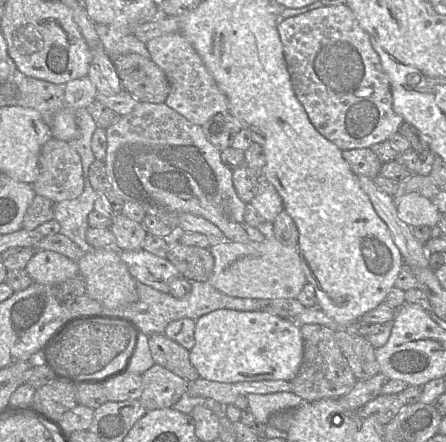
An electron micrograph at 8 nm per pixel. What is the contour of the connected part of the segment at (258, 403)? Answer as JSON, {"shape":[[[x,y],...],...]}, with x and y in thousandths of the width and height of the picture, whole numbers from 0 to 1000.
{"shape":[[[619,887],[608,891],[558,891],[552,896],[556,923],[572,952],[596,957],[608,939],[641,925],[664,925],[679,903],[650,887]]]}

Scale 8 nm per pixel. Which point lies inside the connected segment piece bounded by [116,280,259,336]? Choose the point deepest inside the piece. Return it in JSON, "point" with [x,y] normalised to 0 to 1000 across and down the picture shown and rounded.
{"point":[345,701]}

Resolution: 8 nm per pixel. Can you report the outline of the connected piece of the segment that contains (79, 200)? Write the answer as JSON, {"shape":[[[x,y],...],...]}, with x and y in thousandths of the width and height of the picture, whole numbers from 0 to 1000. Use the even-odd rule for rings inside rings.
{"shape":[[[188,405],[188,430],[168,450],[141,452],[121,464],[121,491],[135,507],[135,527],[168,548],[188,570],[204,570],[213,561],[193,545],[200,516],[197,486],[211,475],[211,457],[220,441],[200,405]]]}

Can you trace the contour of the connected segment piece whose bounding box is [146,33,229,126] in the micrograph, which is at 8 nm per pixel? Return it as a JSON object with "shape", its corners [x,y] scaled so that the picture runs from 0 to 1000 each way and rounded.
{"shape":[[[379,75],[327,97],[336,133],[370,165],[381,206],[368,233],[433,281],[453,285],[480,260],[511,251],[507,215],[491,201],[453,131],[406,75]]]}

